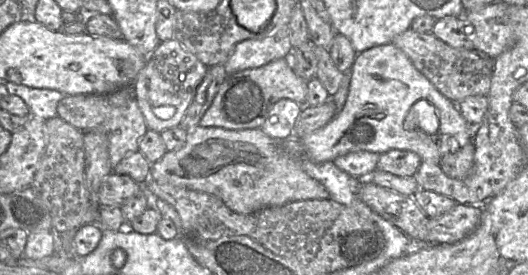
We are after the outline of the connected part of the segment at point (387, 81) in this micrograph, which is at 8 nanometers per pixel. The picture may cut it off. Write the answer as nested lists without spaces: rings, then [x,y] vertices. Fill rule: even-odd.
[[[393,43],[358,53],[350,75],[349,92],[343,108],[324,127],[301,139],[306,154],[313,161],[334,161],[339,156],[361,150],[382,154],[399,149],[416,153],[422,161],[438,163],[443,155],[473,142],[476,127],[467,123],[457,104],[440,93]],[[419,100],[428,101],[436,109],[439,126],[435,133],[404,129],[408,112]]]

